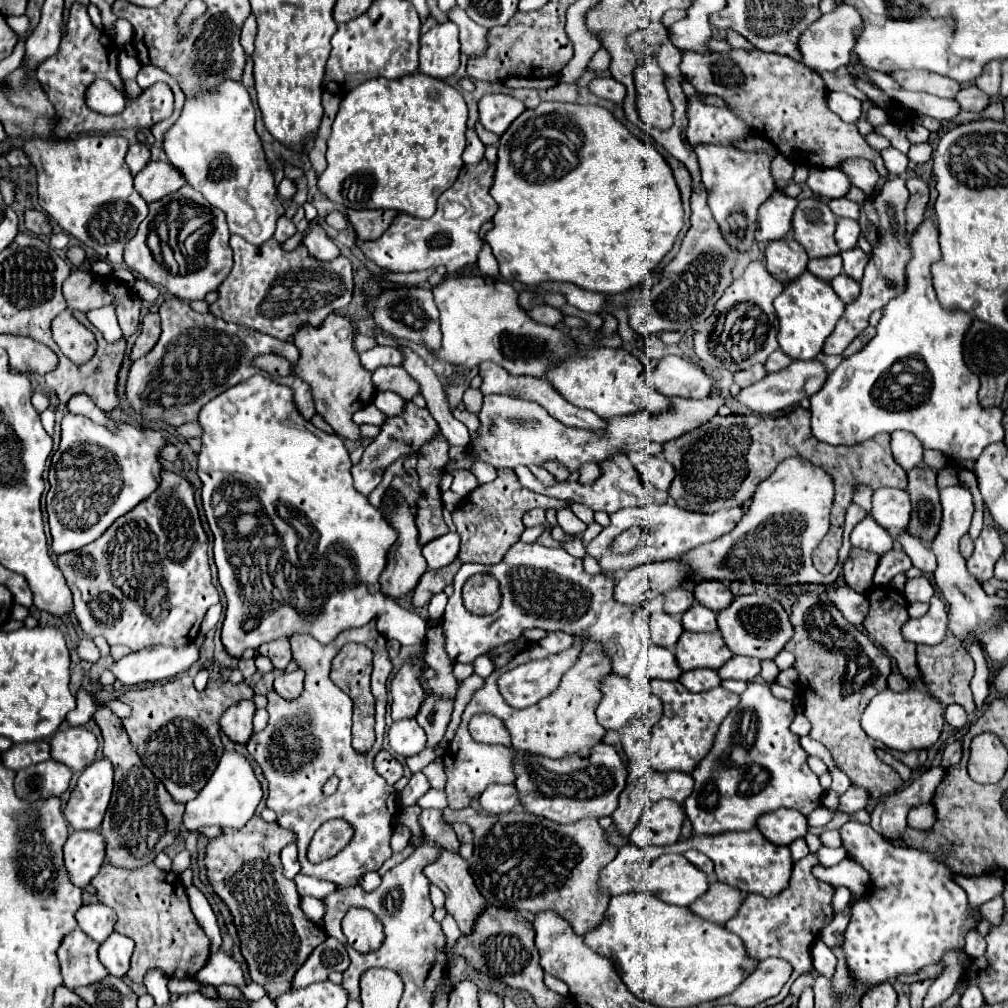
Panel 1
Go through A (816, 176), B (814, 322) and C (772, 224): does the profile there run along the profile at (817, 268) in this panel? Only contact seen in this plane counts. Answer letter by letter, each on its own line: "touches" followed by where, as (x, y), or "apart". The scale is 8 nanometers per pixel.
A: apart
B: touches (817, 276)
C: apart

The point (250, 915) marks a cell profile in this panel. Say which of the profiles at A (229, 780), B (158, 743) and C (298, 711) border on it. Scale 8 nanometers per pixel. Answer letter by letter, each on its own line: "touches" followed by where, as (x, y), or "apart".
A: touches (239, 828)
B: apart
C: touches (289, 829)

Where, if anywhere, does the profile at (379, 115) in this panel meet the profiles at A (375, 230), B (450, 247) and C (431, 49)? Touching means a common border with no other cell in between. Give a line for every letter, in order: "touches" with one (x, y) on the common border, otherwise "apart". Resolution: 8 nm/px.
A: touches (370, 208)
B: touches (436, 201)
C: touches (429, 75)

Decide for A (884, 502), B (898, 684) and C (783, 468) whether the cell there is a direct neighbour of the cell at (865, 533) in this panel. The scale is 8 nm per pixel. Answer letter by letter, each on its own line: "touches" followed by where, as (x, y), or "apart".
A: touches (878, 523)
B: apart
C: touches (852, 531)

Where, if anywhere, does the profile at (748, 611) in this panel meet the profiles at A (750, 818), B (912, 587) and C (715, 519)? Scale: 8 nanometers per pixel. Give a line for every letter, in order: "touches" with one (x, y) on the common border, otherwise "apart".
A: apart
B: apart
C: apart

